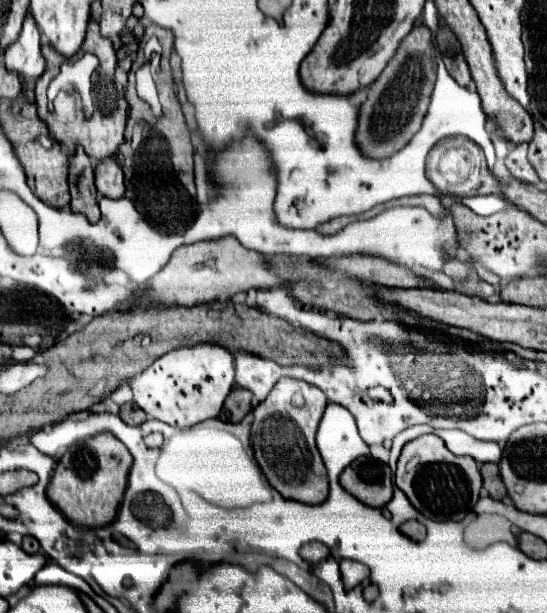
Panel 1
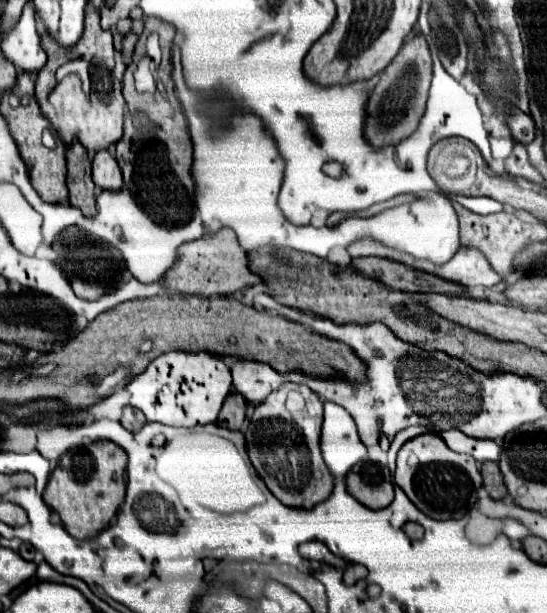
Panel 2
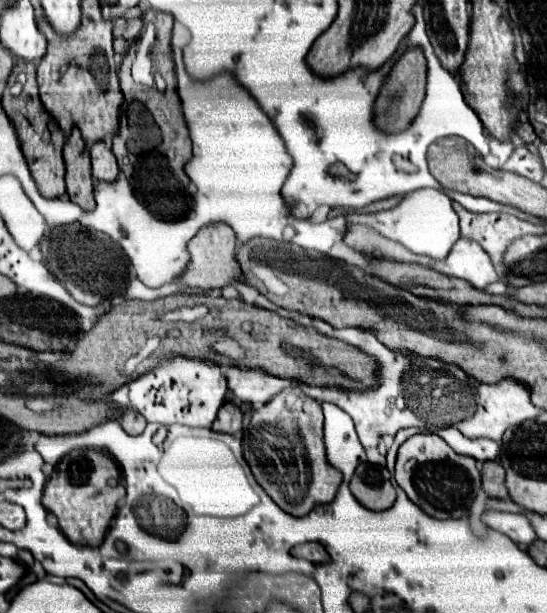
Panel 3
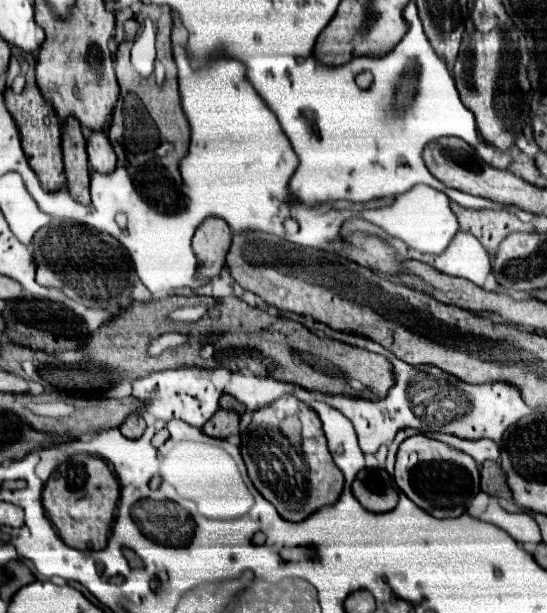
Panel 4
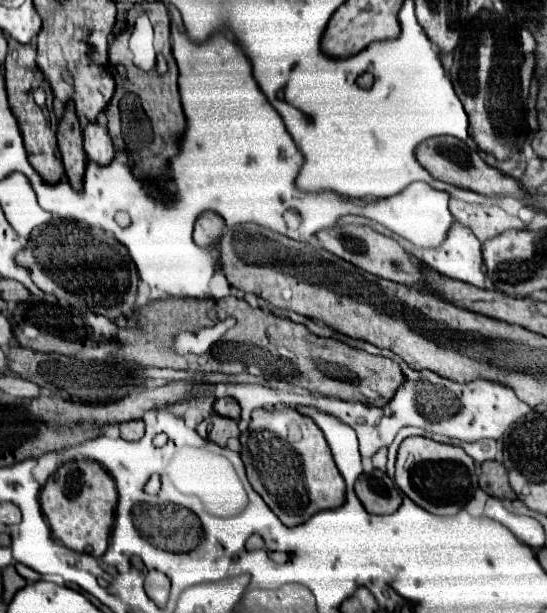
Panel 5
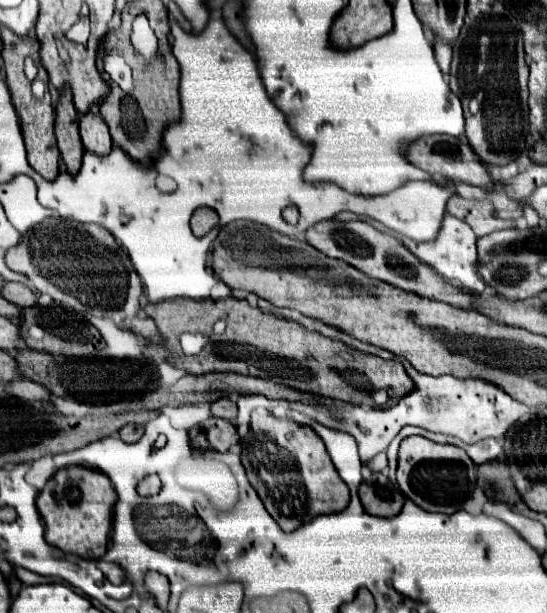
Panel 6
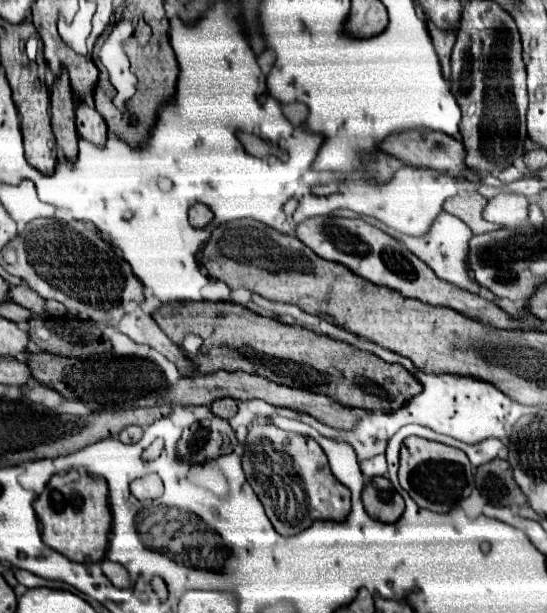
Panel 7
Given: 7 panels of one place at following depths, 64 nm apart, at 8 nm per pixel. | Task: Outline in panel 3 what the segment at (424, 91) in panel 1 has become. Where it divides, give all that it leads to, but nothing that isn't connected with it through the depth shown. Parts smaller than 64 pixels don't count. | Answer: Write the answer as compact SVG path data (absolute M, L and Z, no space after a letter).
M414 48L408 50L390 70L386 84L376 100L376 126L382 128L384 132L402 132L404 128L408 128L408 124L416 118L416 112L424 100L424 84L426 84L426 60L424 54Z

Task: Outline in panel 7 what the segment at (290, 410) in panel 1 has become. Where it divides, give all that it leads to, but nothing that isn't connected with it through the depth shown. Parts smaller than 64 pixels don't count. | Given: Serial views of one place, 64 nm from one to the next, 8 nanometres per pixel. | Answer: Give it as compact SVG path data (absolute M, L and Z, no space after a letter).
M254 420L244 442L242 468L280 536L294 536L316 520L344 522L350 514L350 492L332 476L324 450L312 438Z

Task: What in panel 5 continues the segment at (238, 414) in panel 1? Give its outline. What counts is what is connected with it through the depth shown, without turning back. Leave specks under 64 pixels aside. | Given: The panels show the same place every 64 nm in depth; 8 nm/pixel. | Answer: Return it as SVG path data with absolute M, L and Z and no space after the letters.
M212 412L206 420L202 420L196 426L196 432L204 438L210 440L218 446L226 446L228 438L238 438L238 424L234 420L224 420L222 416L216 416L216 412Z

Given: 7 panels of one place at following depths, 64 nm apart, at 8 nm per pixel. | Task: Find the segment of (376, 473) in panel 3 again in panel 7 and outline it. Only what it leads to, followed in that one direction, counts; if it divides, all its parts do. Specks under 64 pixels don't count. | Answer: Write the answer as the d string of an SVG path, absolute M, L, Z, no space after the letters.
M374 478L366 484L362 492L362 502L366 512L380 522L392 524L404 512L402 496L392 488L392 484L384 478Z

